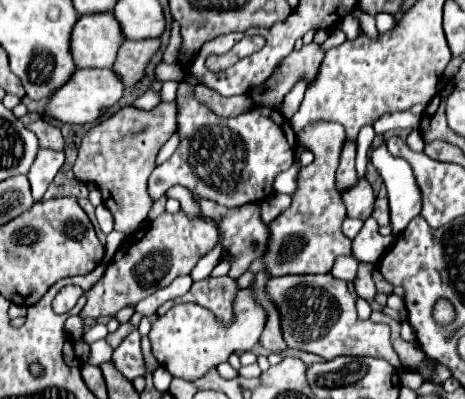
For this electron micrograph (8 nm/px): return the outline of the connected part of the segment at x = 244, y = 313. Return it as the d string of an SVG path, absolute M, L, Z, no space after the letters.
M244 288L234 298L234 320L230 324L222 324L222 320L214 318L210 310L198 304L176 304L164 316L158 316L152 322L148 338L160 366L164 366L176 378L198 380L210 368L226 362L232 352L244 352L258 344L264 320L264 310L252 302L252 288Z

